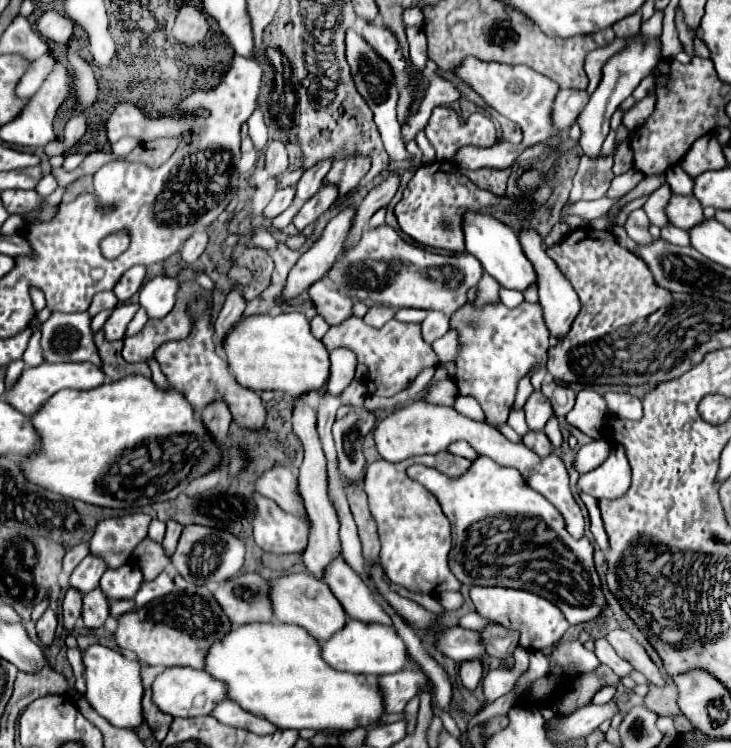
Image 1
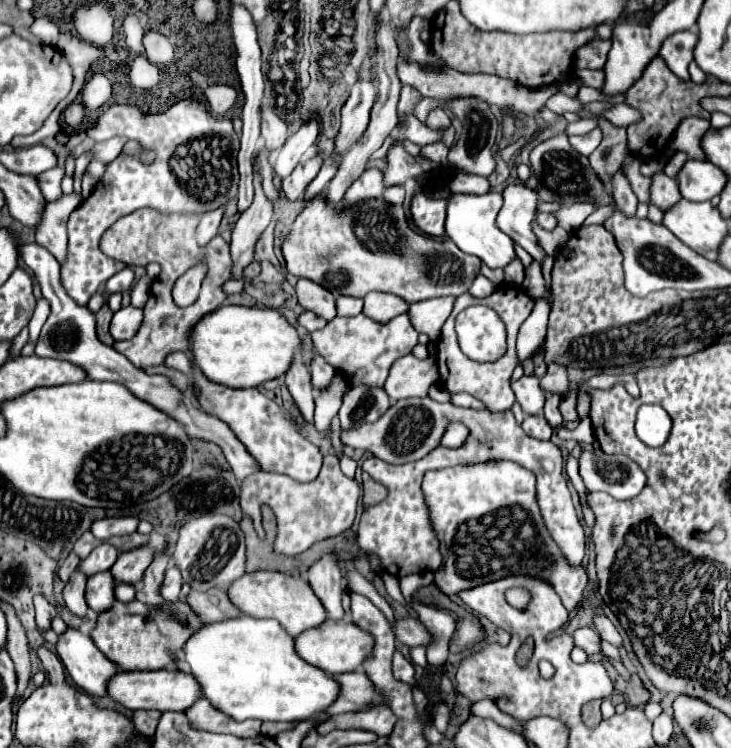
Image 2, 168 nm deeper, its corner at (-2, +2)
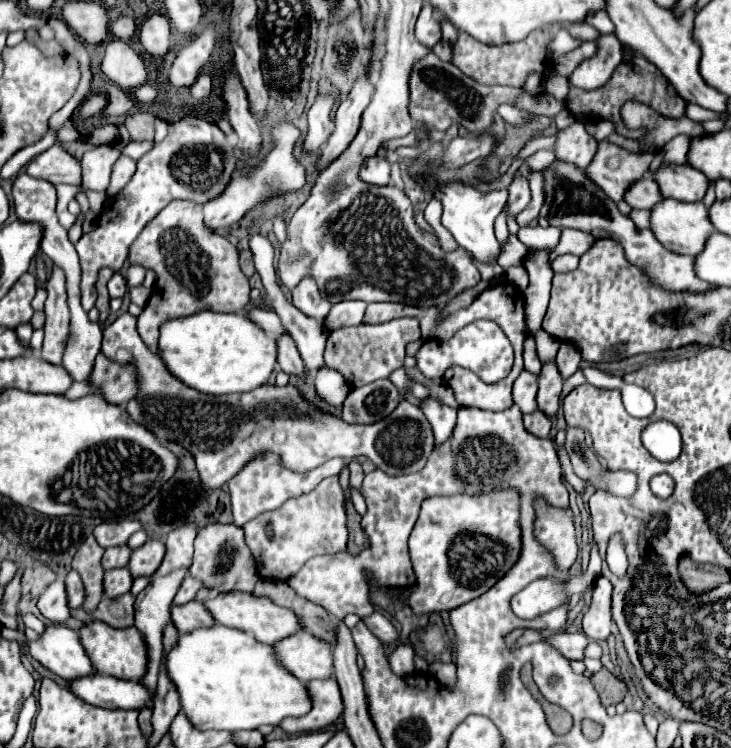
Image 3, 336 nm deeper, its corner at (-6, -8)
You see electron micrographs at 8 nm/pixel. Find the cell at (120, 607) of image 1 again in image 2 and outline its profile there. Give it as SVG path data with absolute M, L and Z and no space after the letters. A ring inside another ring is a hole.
M118 584L116 586L116 600L132 602L134 596L136 596L136 588L132 584Z

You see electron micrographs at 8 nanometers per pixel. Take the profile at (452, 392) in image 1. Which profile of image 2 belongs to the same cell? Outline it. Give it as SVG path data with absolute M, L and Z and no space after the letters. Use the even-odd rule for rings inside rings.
M408 354L394 362L386 382L386 394L392 402L412 396L426 398L430 386L434 386L438 380L440 372L434 356L430 356L428 360L418 360L416 356Z

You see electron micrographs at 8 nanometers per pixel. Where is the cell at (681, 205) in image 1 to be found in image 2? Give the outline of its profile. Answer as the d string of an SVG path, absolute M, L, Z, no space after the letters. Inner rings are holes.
M662 172L654 174L652 176L652 186L650 186L650 198L652 198L652 204L656 204L662 212L670 210L672 206L676 206L682 200L678 182L668 178Z

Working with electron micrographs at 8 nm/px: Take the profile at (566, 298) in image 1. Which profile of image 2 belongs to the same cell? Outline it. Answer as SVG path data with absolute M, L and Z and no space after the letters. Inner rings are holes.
M510 184L504 190L504 206L498 214L496 226L508 234L518 246L522 246L536 262L544 262L548 256L540 244L536 234L532 232L532 224L536 220L536 208L540 204L540 198L534 190L518 184Z

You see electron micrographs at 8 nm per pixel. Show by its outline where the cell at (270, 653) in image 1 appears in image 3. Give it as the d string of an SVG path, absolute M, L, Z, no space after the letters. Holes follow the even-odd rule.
M228 626L198 628L194 632L182 634L172 650L164 656L164 666L170 682L176 686L182 710L192 726L200 732L204 730L254 730L262 724L278 726L286 716L300 718L310 712L310 696L304 682L288 676L272 656L272 646L260 644L254 636Z

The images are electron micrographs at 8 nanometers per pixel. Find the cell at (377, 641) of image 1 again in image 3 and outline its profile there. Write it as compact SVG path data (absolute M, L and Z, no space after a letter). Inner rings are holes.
M300 630L276 642L274 654L280 666L302 682L332 676L330 646L324 644L322 640L314 640L310 632Z

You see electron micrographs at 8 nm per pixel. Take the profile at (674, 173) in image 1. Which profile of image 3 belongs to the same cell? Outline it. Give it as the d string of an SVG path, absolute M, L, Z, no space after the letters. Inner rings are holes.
M676 136L664 146L664 162L674 162L674 164L686 164L686 152L688 152L690 138L688 136Z

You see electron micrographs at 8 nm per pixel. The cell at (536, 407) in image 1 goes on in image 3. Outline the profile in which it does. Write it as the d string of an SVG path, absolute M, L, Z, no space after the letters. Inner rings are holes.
M522 370L520 376L514 380L512 396L514 396L514 402L520 406L520 410L524 414L534 412L538 408L538 404L536 404L536 392L538 392L536 376L532 372L528 372L528 370Z

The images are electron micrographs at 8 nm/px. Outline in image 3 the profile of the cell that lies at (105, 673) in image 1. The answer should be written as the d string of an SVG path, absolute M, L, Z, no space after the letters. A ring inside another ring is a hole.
M62 624L46 626L36 640L28 640L28 654L44 668L58 674L64 680L86 676L92 672L90 660L80 646L76 630Z

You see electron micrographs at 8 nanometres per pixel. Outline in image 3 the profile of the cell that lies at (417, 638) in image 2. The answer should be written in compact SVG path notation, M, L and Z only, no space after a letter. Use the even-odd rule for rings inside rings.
M374 612L366 618L362 618L364 624L368 626L368 630L382 642L392 642L392 640L398 640L398 630L390 624L388 618L384 618L380 612Z

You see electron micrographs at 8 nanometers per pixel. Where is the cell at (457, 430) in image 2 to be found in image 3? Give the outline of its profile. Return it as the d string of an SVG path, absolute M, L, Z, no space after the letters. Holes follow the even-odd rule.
M432 396L424 398L418 408L422 410L424 418L430 422L436 444L440 444L440 442L448 440L448 436L452 436L452 430L456 424L456 408L446 406L438 398L432 398Z

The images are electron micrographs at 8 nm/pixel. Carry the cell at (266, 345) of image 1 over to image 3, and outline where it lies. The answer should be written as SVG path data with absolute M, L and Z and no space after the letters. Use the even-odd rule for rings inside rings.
M198 312L160 326L158 356L166 370L186 386L212 394L248 392L266 384L276 366L276 340L242 314Z

